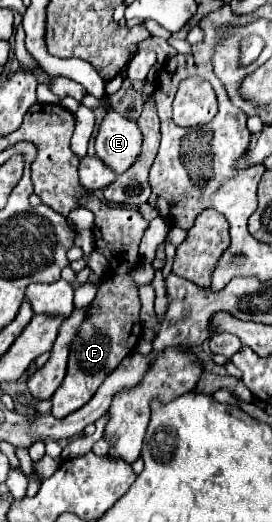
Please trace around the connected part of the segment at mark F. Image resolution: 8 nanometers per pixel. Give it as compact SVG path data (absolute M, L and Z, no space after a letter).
M93 193L83 195L77 199L79 207L89 209L95 215L93 237L95 249L103 253L109 261L109 273L101 281L97 281L97 295L87 309L85 323L81 323L71 347L69 347L69 361L67 361L67 375L61 387L51 397L53 409L51 413L57 419L67 417L71 411L83 407L105 381L105 377L117 367L123 357L127 357L137 341L141 339L141 325L139 325L139 285L129 277L129 273L139 265L139 241L149 227L149 221L137 209L123 209L109 205L95 197Z

